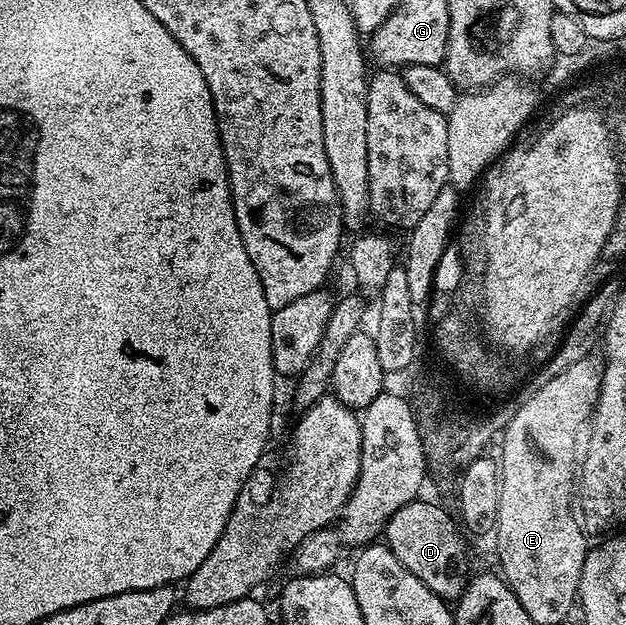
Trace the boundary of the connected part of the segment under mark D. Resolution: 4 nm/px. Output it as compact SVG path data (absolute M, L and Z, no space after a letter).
M417 500L398 508L398 512L390 516L388 525L384 527L382 538L401 564L414 576L420 577L427 588L442 599L455 600L460 597L470 577L465 535L458 529L455 517L452 519L442 507L424 501Z

